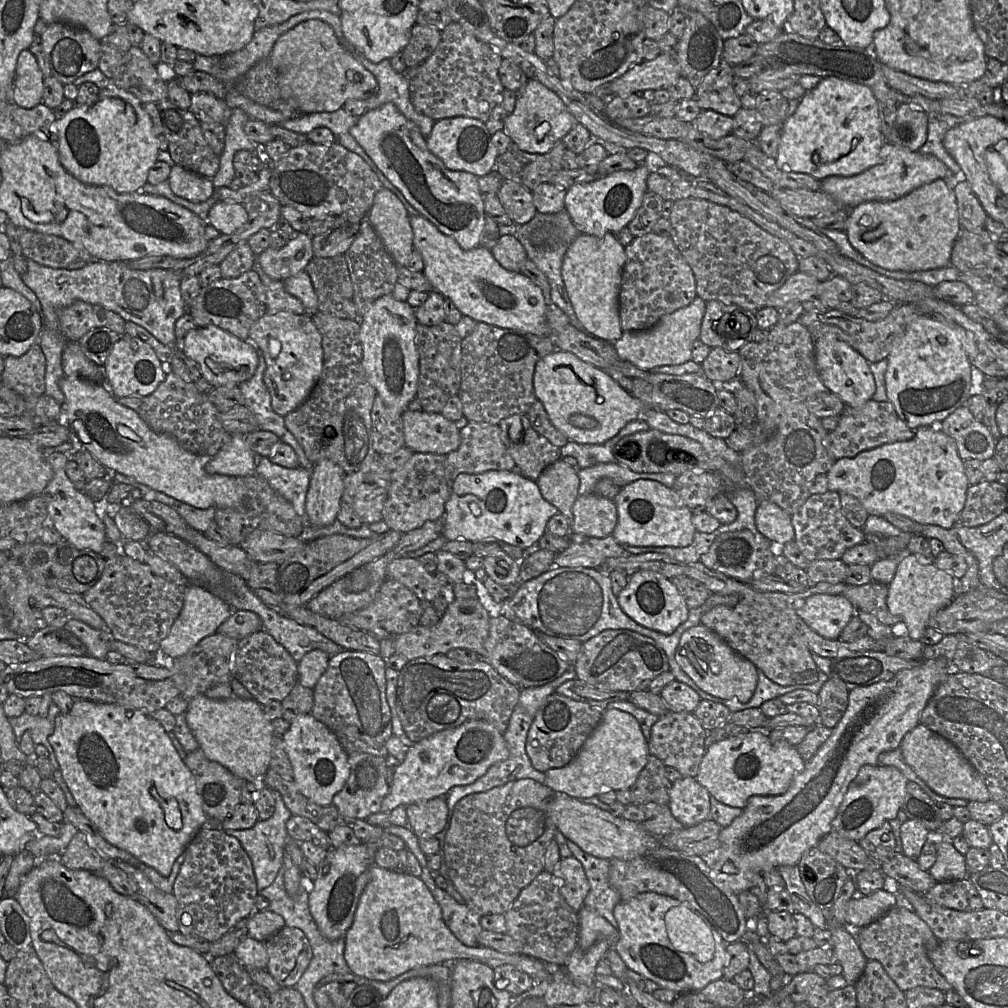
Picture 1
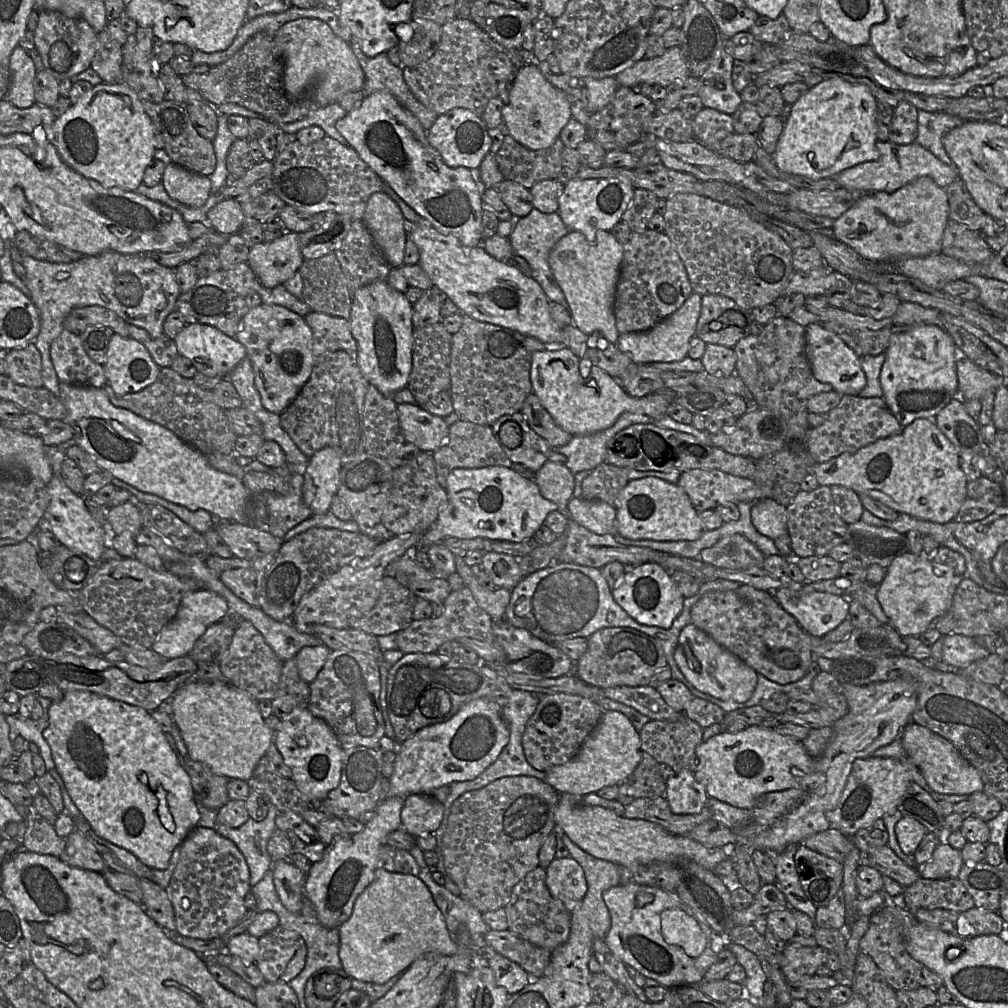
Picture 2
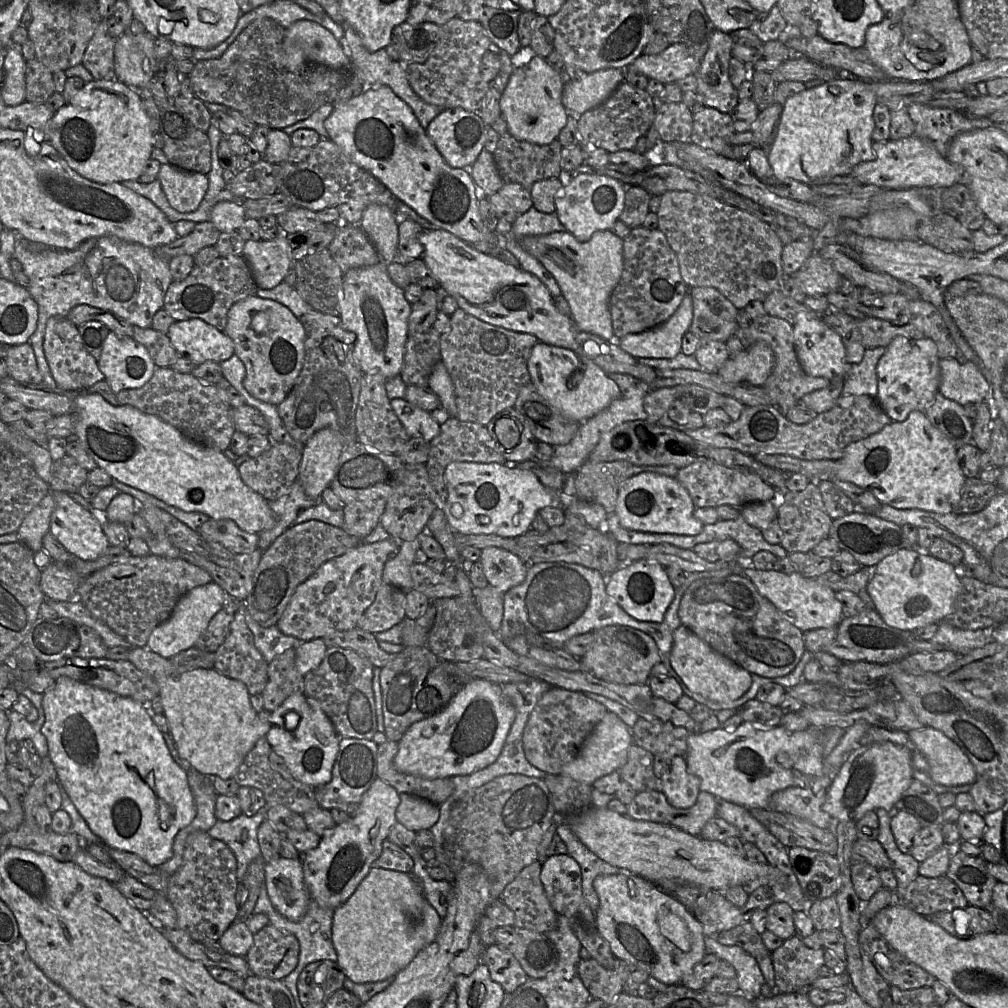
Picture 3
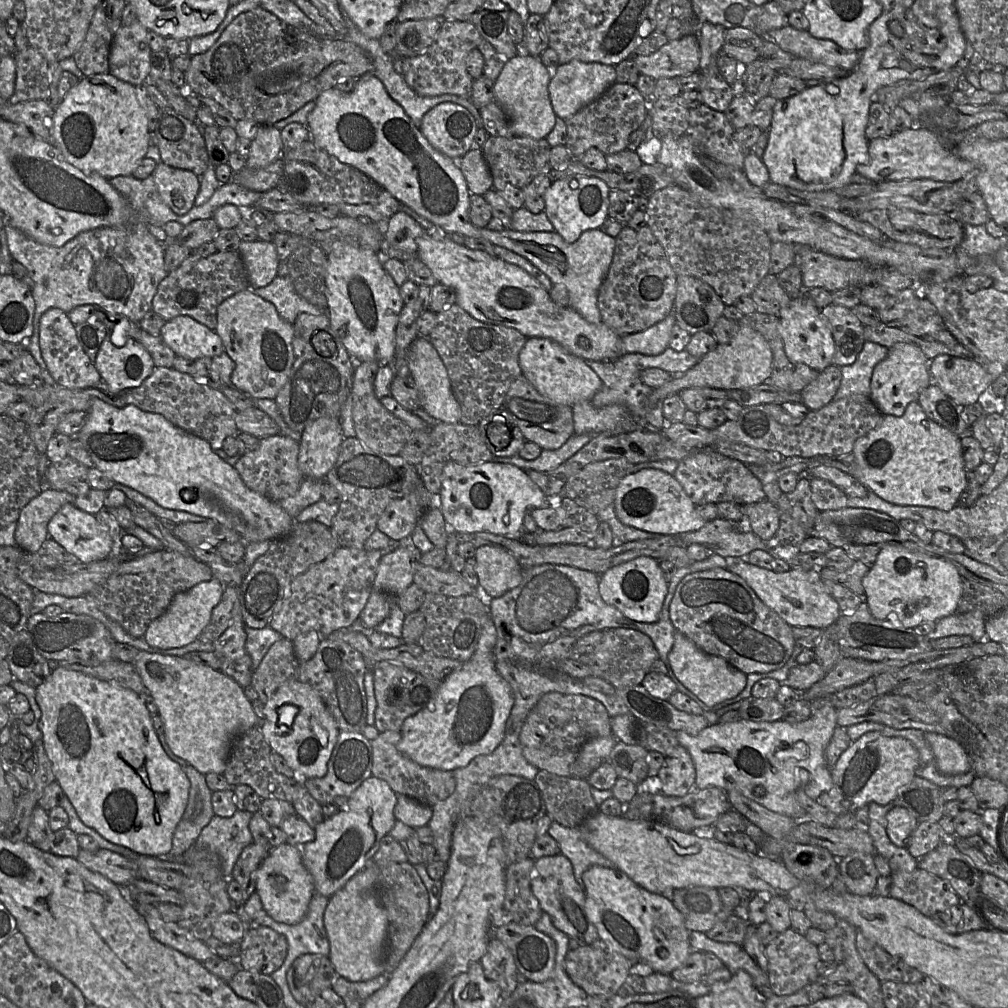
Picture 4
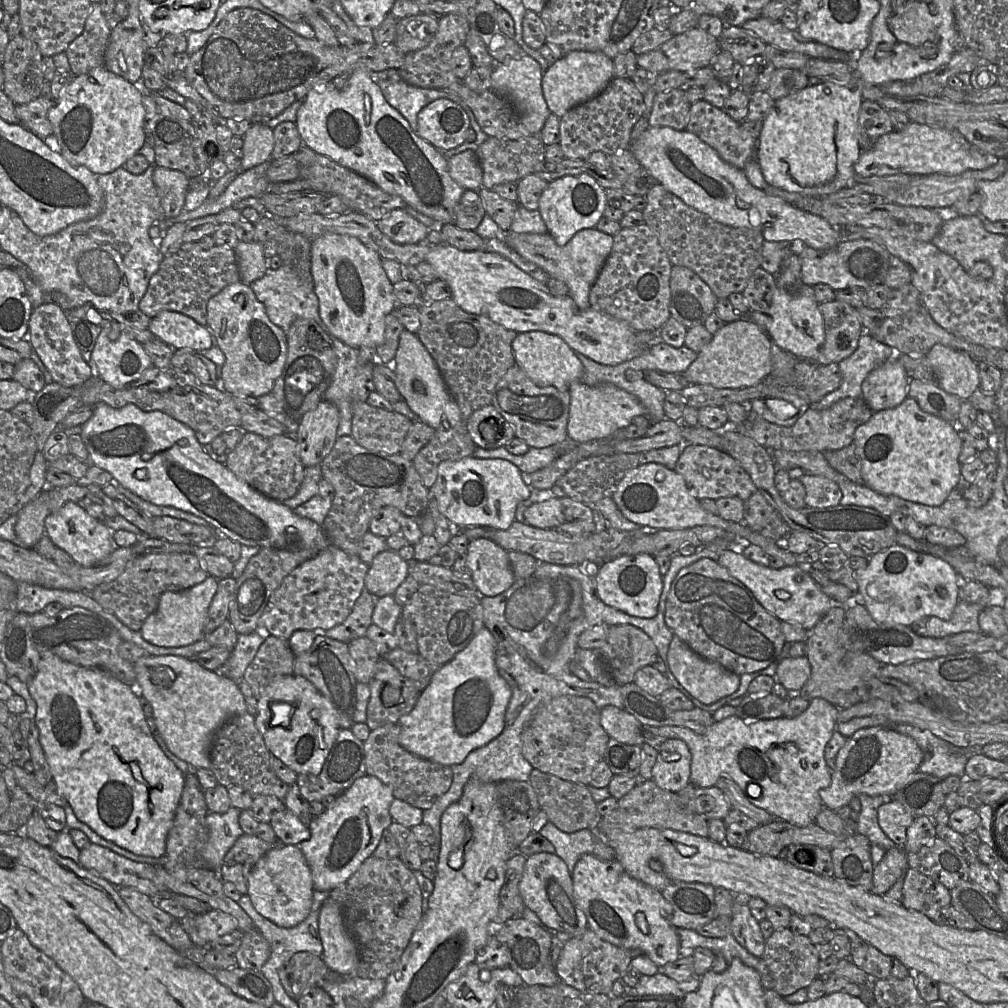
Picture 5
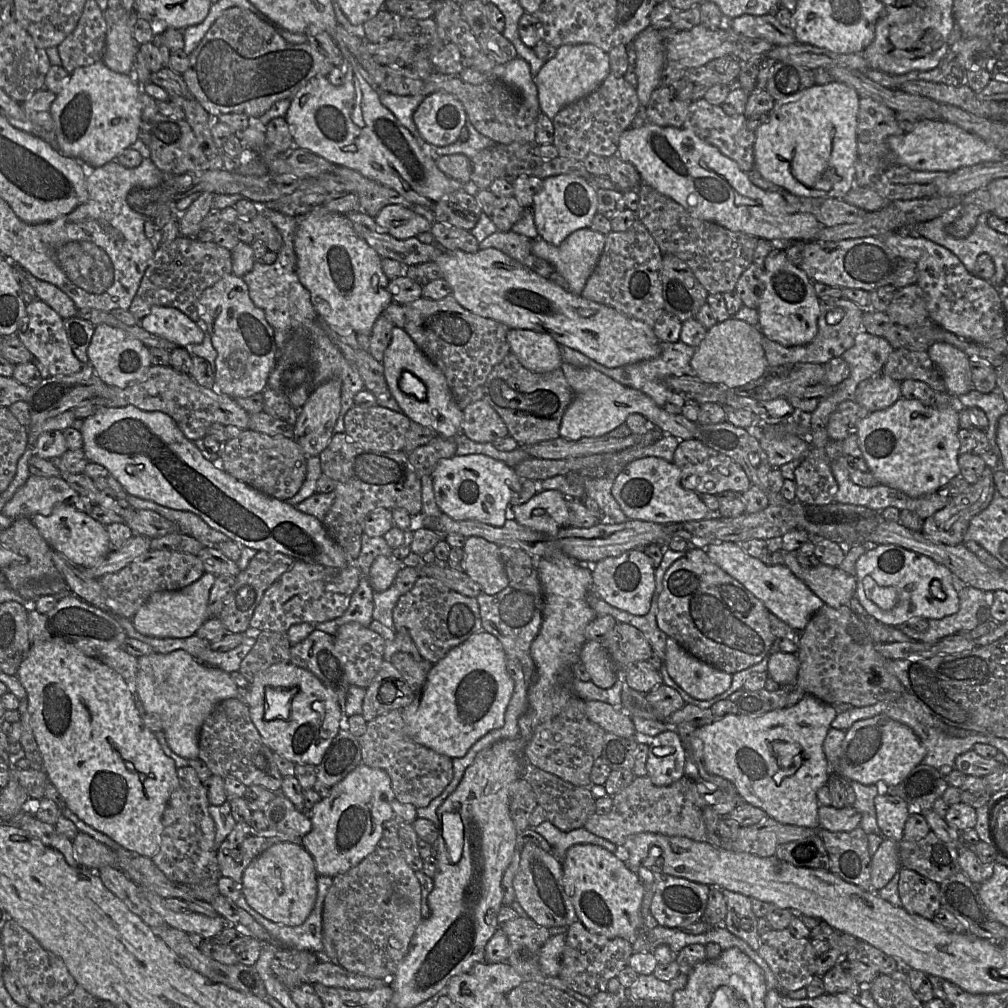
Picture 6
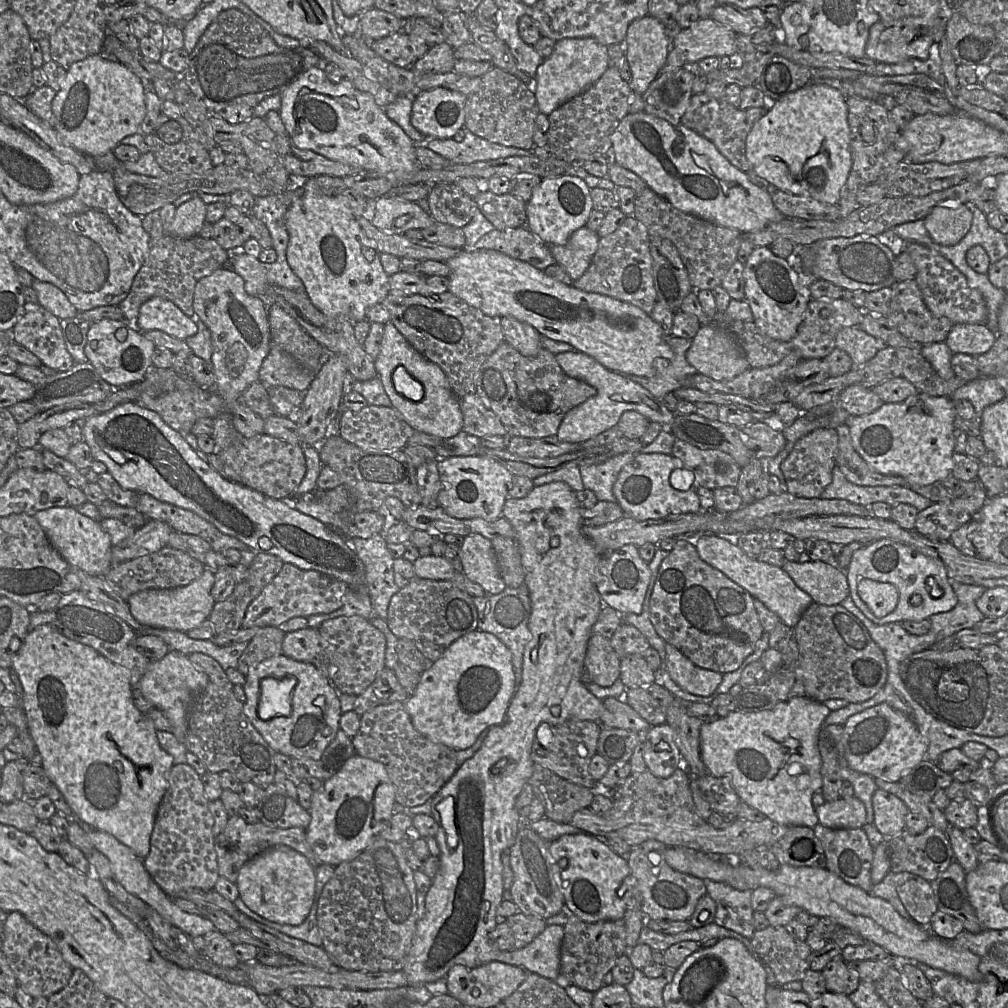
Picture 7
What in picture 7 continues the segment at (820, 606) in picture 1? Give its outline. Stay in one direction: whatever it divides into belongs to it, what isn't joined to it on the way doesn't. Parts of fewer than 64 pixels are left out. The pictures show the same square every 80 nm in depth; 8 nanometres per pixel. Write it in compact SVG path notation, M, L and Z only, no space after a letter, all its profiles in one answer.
M703 533L692 535L686 540L695 545L698 555L704 562L745 589L754 599L762 602L793 630L801 615L813 603L812 598L794 583L783 568L750 558L736 545L736 541L731 537Z

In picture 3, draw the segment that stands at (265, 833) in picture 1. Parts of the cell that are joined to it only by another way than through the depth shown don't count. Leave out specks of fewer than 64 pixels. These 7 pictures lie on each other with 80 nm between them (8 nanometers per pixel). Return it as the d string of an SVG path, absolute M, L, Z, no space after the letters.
M265 805L253 816L241 814L230 821L217 820L207 831L212 838L224 842L234 853L240 882L250 863L261 857L257 831L261 823L267 819L268 809L268 805Z

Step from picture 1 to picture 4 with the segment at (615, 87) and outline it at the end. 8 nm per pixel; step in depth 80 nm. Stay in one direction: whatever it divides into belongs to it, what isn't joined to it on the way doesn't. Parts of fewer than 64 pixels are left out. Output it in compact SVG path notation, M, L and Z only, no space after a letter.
M696 35L669 40L650 55L634 55L640 74L654 78L680 78L700 70L701 51Z

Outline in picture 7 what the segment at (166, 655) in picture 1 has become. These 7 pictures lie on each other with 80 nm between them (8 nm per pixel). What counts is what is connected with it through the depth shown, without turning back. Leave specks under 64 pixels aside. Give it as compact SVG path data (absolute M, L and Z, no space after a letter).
M206 568L201 577L186 586L143 590L131 595L127 603L131 614L140 624L186 633L209 618L216 603L211 595L214 582L215 571Z

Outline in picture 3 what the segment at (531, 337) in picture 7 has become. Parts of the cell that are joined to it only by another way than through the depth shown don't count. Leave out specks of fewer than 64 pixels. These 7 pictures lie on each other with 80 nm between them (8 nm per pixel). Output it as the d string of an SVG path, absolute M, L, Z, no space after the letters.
M538 342L527 363L530 380L551 405L567 418L583 423L621 396L619 386L595 362L574 350Z

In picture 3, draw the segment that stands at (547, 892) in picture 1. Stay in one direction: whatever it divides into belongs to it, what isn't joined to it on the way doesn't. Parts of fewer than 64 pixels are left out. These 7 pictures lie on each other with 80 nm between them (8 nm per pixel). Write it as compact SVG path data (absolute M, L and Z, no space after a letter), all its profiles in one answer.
M539 860L524 867L503 890L500 900L513 911L514 926L546 934L557 925L558 914L552 908L540 879L542 863Z

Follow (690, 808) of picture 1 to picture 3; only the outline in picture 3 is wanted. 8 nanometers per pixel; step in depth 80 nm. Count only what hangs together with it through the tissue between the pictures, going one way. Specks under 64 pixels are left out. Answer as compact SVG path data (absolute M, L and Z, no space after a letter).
M684 756L670 761L669 770L660 778L660 783L668 803L675 808L692 807L700 793L700 780L688 771Z

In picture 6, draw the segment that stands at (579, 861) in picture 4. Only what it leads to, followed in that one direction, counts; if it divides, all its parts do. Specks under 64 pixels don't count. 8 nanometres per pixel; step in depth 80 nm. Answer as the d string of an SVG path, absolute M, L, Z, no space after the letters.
M545 820L533 829L552 846L551 854L561 864L565 859L567 850L576 844L594 844L610 852L619 853L618 847L614 843L589 832L584 827L571 831L562 831L555 827L549 820Z

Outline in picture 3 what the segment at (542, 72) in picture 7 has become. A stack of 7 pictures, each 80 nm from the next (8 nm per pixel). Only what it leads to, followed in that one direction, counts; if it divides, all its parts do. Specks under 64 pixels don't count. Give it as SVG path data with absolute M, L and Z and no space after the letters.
M608 68L593 73L576 71L564 84L562 103L569 115L581 115L605 102L624 82L625 69Z

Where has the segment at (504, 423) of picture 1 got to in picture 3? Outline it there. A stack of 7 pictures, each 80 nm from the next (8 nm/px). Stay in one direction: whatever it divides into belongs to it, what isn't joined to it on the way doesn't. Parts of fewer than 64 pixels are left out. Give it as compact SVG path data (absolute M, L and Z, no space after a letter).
M513 408L501 412L501 417L504 416L513 420L520 430L520 441L518 445L512 449L504 448L498 441L494 432L496 418L488 425L488 431L496 444L497 451L503 455L507 461L521 463L535 459L537 445L539 441L532 434L530 428L524 421L523 417Z

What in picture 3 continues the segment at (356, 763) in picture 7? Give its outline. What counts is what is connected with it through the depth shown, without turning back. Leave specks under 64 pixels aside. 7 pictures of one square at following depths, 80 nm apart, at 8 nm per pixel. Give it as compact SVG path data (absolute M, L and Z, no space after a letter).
M376 778L364 793L357 810L349 814L351 818L328 830L315 849L301 855L305 884L312 899L335 910L350 898L380 856L383 842L397 823L396 809L399 804L400 793Z

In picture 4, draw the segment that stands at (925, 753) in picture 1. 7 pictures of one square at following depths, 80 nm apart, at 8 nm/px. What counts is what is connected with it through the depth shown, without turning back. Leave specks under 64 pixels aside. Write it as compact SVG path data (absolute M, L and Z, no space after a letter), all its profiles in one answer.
M925 732L939 772L945 775L964 774L972 770L969 757L962 746L943 734Z

